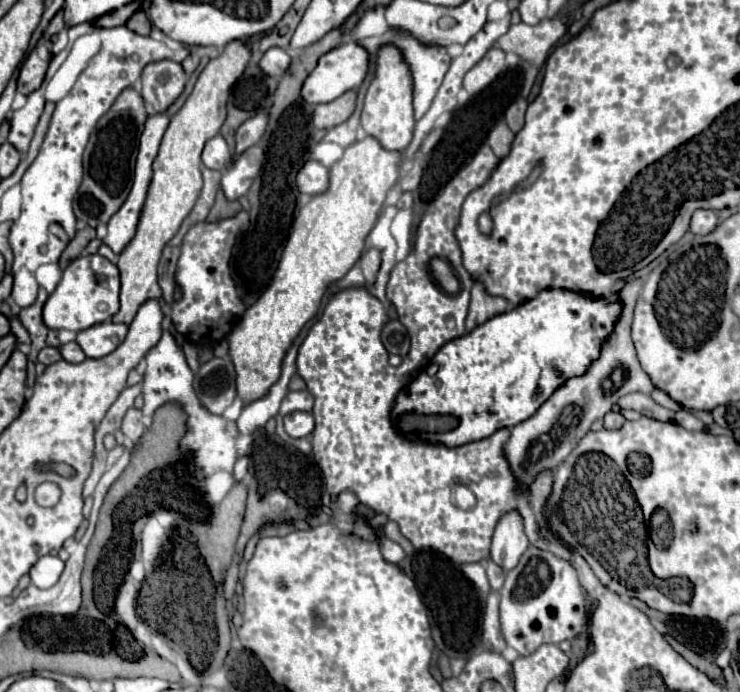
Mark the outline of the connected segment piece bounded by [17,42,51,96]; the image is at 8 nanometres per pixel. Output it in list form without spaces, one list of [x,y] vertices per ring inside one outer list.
[[[43,42],[37,44],[31,50],[31,54],[25,58],[23,66],[21,66],[19,80],[17,80],[17,90],[21,94],[25,94],[25,96],[31,94],[31,92],[35,92],[41,86],[43,78],[45,78],[45,72],[47,72],[49,62],[51,62],[49,48]]]

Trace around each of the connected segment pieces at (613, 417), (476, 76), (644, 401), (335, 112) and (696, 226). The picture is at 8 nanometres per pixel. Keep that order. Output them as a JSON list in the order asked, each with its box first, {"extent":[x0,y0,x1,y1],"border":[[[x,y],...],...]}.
[{"extent":[603,412,625,430],"border":[[[609,412],[609,414],[605,414],[605,418],[603,418],[603,428],[615,430],[615,428],[621,428],[623,422],[625,422],[625,418],[623,418],[619,412]]]},{"extent":[463,46,505,94],"border":[[[493,46],[479,64],[475,64],[463,78],[463,88],[469,94],[479,94],[483,88],[487,88],[501,72],[505,70],[505,52],[497,46]]]},{"extent":[619,392,673,422],"border":[[[633,392],[633,394],[627,394],[619,400],[619,406],[621,408],[631,408],[631,410],[639,410],[641,414],[649,416],[649,418],[655,418],[655,420],[663,420],[663,422],[671,422],[673,420],[673,412],[655,404],[651,396],[647,394],[641,394],[641,392]]]},{"extent":[313,90,357,128],"border":[[[347,90],[339,98],[327,104],[317,104],[315,114],[313,114],[313,124],[317,128],[333,128],[341,122],[345,122],[357,104],[357,90]]]},{"extent":[691,210,719,234],"border":[[[697,210],[691,218],[691,232],[693,234],[709,234],[717,228],[719,218],[713,210]]]}]

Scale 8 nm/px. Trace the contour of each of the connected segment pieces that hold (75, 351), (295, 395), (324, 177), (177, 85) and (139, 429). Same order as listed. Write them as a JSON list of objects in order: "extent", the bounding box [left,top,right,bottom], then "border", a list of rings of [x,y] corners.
[{"extent":[59,342,87,362],"border":[[[69,342],[69,344],[61,346],[59,350],[61,350],[61,354],[63,354],[63,358],[65,358],[67,362],[83,362],[83,360],[87,358],[85,352],[79,348],[77,342]]]},{"extent":[281,392,313,416],"border":[[[289,392],[281,402],[281,416],[291,414],[295,410],[311,410],[313,408],[313,396],[309,392]]]},{"extent":[297,160,329,196],"border":[[[309,160],[297,174],[297,186],[309,196],[325,192],[329,188],[329,168]]]},{"extent":[141,60,187,112],"border":[[[161,60],[153,62],[143,70],[141,76],[143,88],[141,96],[147,104],[153,106],[155,112],[165,112],[183,92],[187,74],[183,72],[181,64],[173,60]]]},{"extent":[121,408,145,444],"border":[[[131,408],[131,410],[127,410],[127,414],[125,414],[125,418],[123,418],[123,424],[121,424],[121,432],[133,442],[133,444],[137,444],[139,442],[139,438],[143,436],[143,432],[145,432],[145,426],[143,426],[143,422],[141,422],[141,410],[137,410],[137,408]]]}]

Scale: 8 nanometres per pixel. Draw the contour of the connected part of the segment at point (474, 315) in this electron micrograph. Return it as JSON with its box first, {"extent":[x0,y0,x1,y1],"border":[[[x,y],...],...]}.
{"extent":[467,282,509,332],"border":[[[475,282],[471,288],[471,304],[469,304],[469,314],[467,314],[467,332],[471,332],[475,326],[487,322],[489,318],[503,314],[509,310],[509,302],[499,296],[489,296],[483,288],[481,282]]]}

